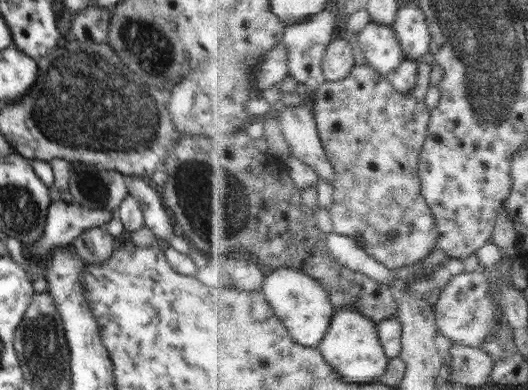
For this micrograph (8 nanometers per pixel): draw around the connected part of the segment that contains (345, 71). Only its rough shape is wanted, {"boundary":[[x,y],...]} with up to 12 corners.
{"boundary":[[339,36],[323,66],[328,80],[346,79],[357,66],[355,47]]}

